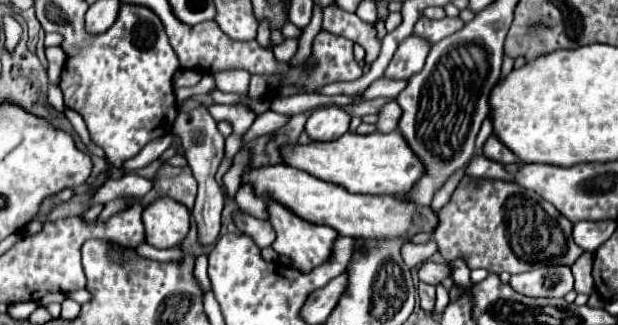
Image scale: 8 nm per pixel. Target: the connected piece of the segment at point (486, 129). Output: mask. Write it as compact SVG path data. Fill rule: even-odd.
M488 115L486 119L483 121L480 131L476 137L475 141L476 148L483 147L484 143L487 141L492 132L493 132L493 125L491 123L491 118Z

